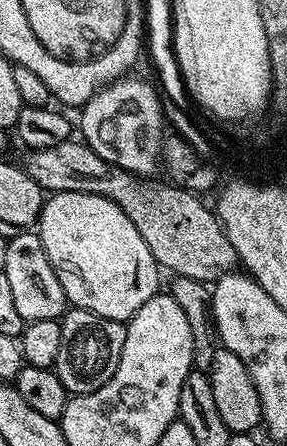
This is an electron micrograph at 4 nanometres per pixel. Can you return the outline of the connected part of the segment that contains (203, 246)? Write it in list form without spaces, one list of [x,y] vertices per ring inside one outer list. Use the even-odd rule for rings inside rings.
[[[71,140],[64,144],[56,144],[56,148],[40,148],[39,150],[26,150],[20,159],[24,173],[32,176],[36,184],[44,192],[59,194],[60,192],[84,192],[92,196],[104,196],[112,200],[136,224],[136,232],[144,236],[144,244],[148,244],[148,252],[157,260],[163,271],[171,270],[171,275],[180,278],[191,278],[193,282],[213,283],[222,274],[231,273],[239,265],[238,254],[232,248],[228,236],[224,232],[217,213],[210,210],[201,202],[203,200],[197,193],[183,190],[181,187],[167,184],[165,181],[147,180],[145,177],[128,172],[116,164],[108,164],[92,148],[81,140]]]

